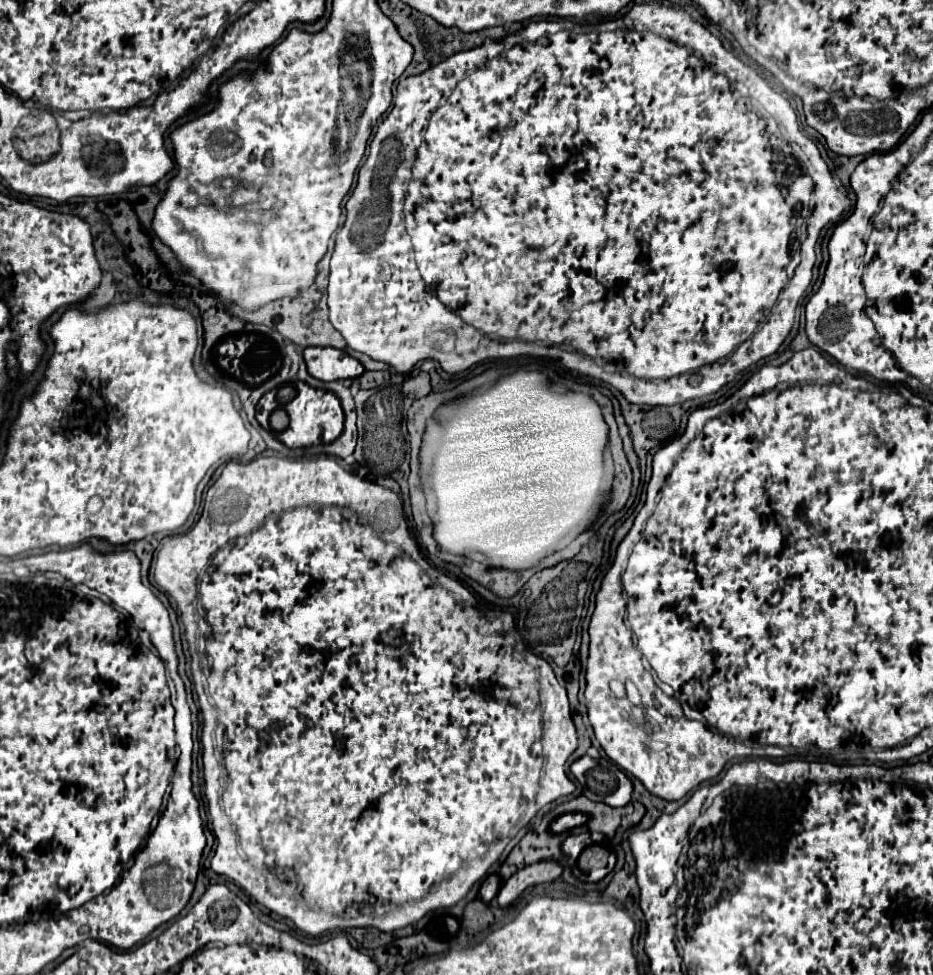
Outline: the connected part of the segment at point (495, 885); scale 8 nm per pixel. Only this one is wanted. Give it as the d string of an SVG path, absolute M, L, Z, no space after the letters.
M489 875L489 877L483 881L481 889L479 889L479 899L481 899L483 903L489 903L489 901L497 895L497 891L499 891L499 877L497 877L497 875Z

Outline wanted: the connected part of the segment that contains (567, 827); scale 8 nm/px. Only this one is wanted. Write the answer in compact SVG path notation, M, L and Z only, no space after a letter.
M565 813L565 815L559 815L557 819L553 819L551 821L551 825L549 825L549 831L551 833L567 833L567 831L571 831L573 827L579 827L579 825L583 825L587 821L587 817L585 815L581 815L581 813Z

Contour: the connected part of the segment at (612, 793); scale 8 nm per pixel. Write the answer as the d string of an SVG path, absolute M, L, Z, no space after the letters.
M589 755L571 763L571 773L583 787L583 795L591 801L601 801L611 807L623 807L631 801L631 779L611 761Z

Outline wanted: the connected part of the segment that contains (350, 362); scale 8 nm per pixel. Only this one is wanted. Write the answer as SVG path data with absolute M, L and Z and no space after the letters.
M305 347L303 357L307 371L319 381L353 379L365 371L357 359L351 359L347 353L335 347Z

